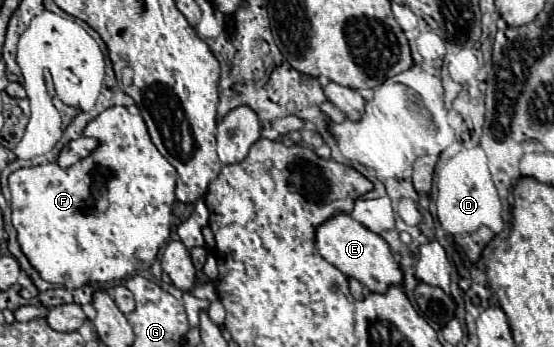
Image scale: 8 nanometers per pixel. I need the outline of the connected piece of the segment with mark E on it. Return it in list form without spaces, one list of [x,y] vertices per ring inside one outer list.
[[[337,212],[317,228],[317,250],[345,276],[357,278],[361,284],[365,284],[367,290],[387,290],[389,286],[403,282],[401,268],[395,262],[389,244],[379,234],[359,224],[351,214]]]

